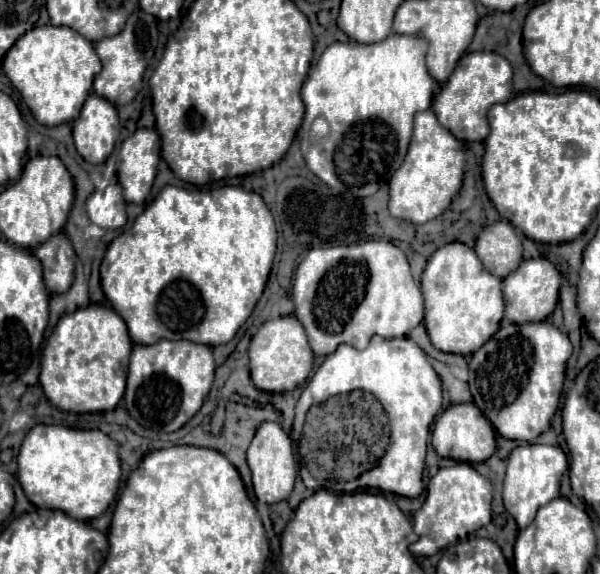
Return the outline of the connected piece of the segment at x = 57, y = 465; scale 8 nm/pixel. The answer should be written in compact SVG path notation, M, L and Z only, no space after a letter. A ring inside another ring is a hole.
M36 424L18 454L18 480L26 498L38 508L62 510L82 522L98 518L112 504L120 476L118 444L97 429Z

